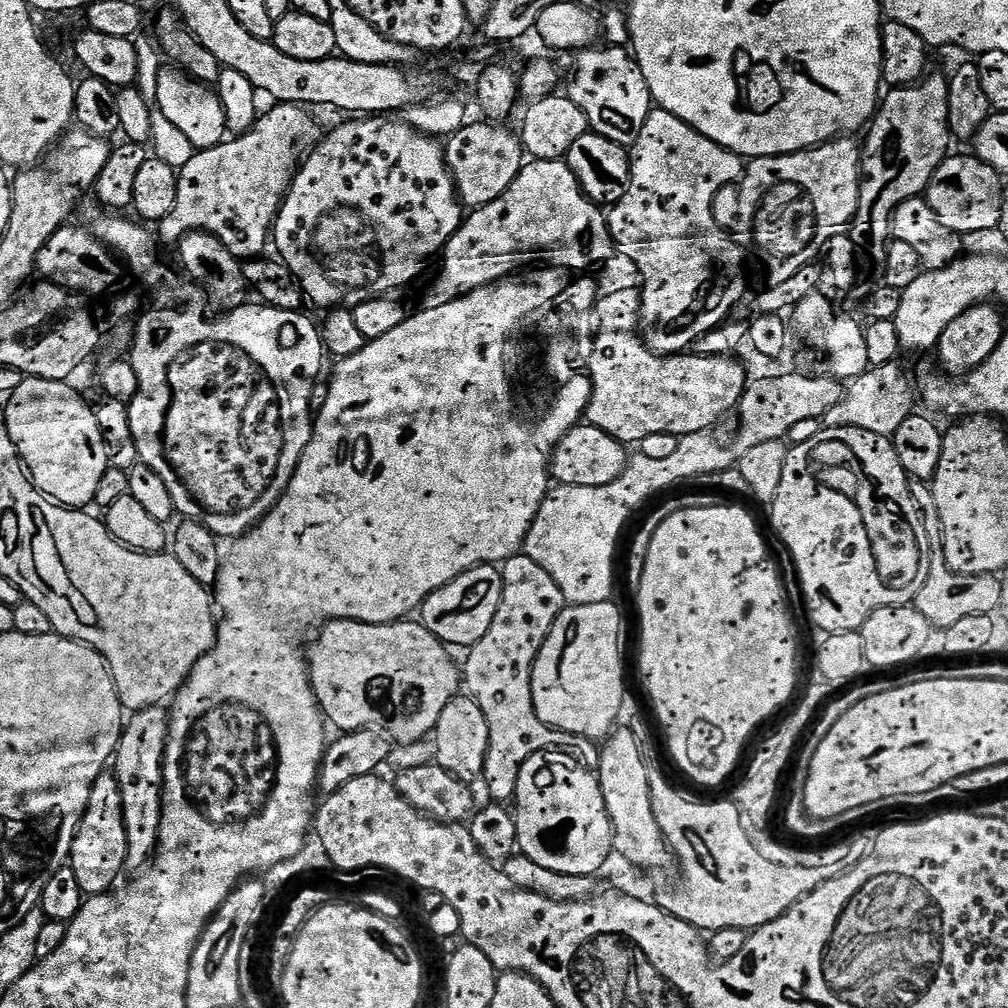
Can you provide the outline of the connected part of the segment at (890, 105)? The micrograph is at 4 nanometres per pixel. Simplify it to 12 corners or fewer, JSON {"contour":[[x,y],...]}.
{"contour":[[948,76],[870,121],[851,227],[889,231],[949,155]]}

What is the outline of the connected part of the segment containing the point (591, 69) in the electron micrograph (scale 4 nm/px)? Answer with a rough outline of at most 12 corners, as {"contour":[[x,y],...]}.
{"contour":[[628,48],[577,51],[566,94],[631,149],[654,107]]}

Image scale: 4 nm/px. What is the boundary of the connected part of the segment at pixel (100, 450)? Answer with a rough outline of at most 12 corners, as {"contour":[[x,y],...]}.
{"contour":[[25,378],[3,409],[32,485],[84,510],[110,465],[93,405]]}

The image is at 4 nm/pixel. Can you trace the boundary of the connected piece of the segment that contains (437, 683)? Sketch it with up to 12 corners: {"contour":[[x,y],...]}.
{"contour":[[412,618],[330,620],[306,648],[337,733],[435,733],[461,691]]}

